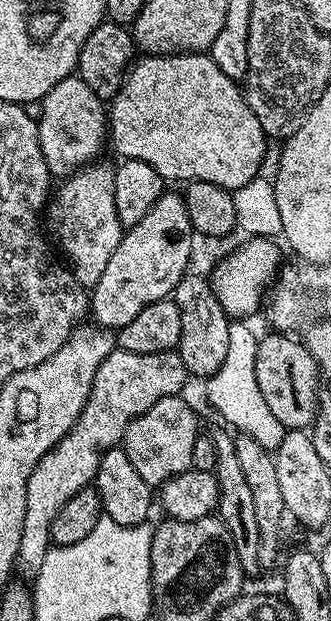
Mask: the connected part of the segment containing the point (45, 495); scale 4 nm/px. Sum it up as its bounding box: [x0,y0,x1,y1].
[17,350,189,578]

